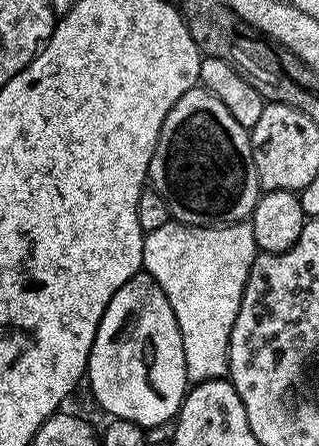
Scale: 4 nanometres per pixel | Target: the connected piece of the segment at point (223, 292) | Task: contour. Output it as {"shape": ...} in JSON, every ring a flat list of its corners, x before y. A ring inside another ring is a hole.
{"shape":[[171,219,156,230,147,232,142,241,143,270,164,289,172,311,180,325,184,341,186,376,189,382,225,378,229,374,229,348,232,325,243,299,244,285,258,250,251,222,199,225,180,223]]}

